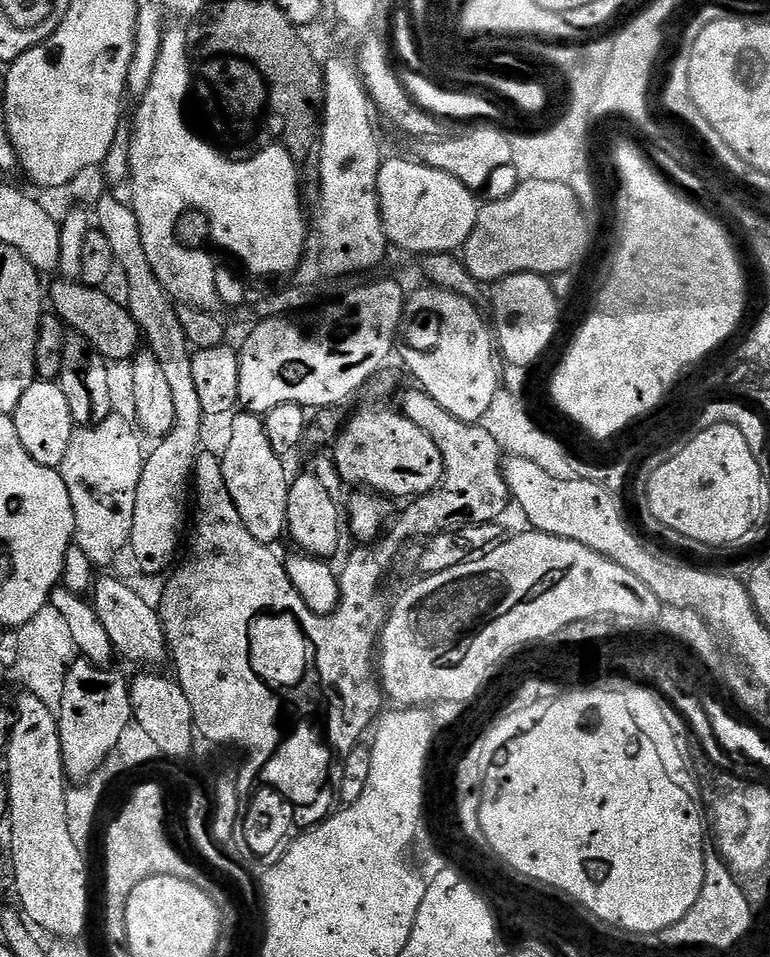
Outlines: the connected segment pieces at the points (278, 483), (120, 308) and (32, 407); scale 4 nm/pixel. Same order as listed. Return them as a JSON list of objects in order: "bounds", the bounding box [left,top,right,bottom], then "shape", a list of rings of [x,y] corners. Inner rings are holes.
[{"bounds":[222,411,290,546],"shape":[[[237,411],[231,417],[232,429],[228,432],[228,445],[222,451],[222,474],[226,478],[226,490],[234,498],[234,510],[242,517],[246,530],[253,538],[269,546],[288,530],[290,506],[290,475],[285,457],[279,456],[270,444],[263,419],[252,412]]]},{"bounds":[50,282,142,361],"shape":[[[60,282],[50,288],[50,308],[55,315],[64,321],[69,329],[88,339],[96,351],[103,354],[105,360],[131,361],[141,351],[142,337],[140,327],[123,303],[111,300],[107,291],[98,288],[87,288],[79,282]]]},{"bounds":[10,378,78,469],"shape":[[[37,378],[30,390],[22,394],[18,406],[10,415],[14,430],[18,430],[18,442],[22,442],[26,454],[30,454],[38,466],[60,469],[78,425],[70,414],[70,405],[66,402],[66,394],[62,394],[59,383]]]}]

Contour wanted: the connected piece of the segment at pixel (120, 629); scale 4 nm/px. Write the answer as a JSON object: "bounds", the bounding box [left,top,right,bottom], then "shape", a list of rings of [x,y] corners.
{"bounds":[94,575,169,666],"shape":[[[101,575],[94,584],[95,594],[94,607],[98,618],[102,618],[102,626],[106,626],[106,634],[110,634],[110,642],[121,657],[124,655],[132,664],[148,664],[144,666],[156,666],[152,664],[169,659],[168,639],[164,637],[159,611],[153,605],[151,608],[126,581]]]}

